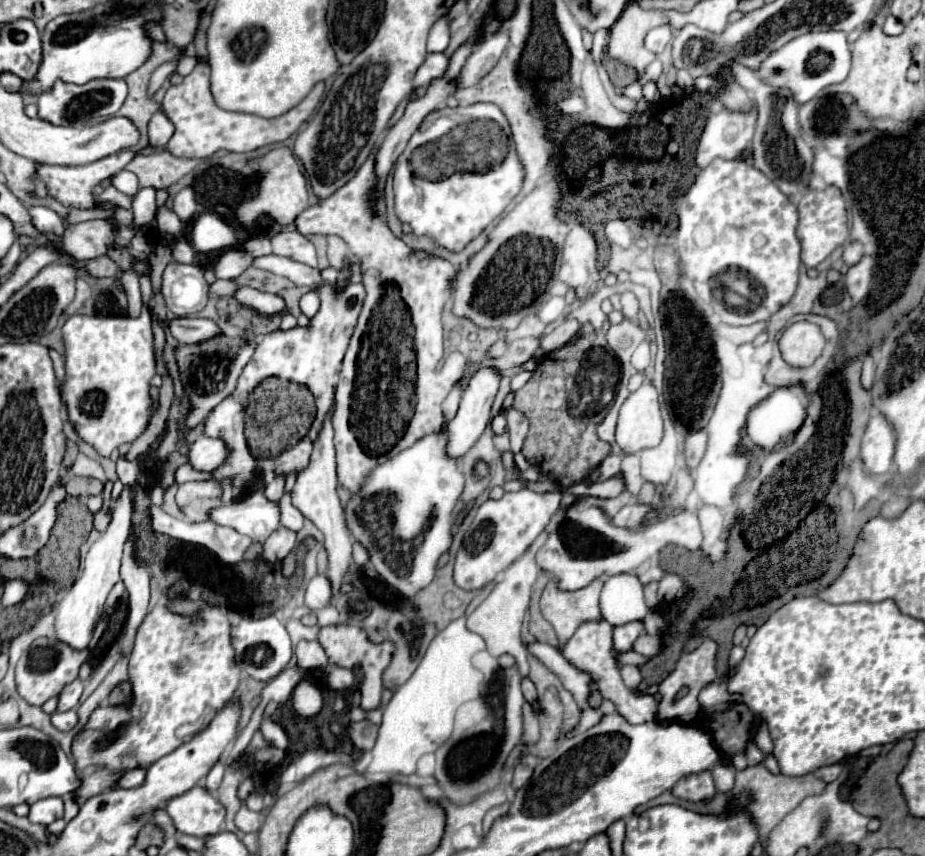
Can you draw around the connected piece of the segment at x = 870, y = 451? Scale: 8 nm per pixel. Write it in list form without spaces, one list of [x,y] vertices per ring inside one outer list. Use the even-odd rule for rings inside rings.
[[[877,414],[869,420],[867,430],[863,434],[863,442],[861,442],[863,464],[869,470],[869,474],[887,474],[893,468],[891,464],[893,456],[895,456],[895,430],[891,428],[891,424],[887,424],[887,418],[883,414]]]

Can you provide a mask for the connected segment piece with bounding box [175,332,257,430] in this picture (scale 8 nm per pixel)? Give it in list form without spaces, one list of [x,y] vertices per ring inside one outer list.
[[[247,332],[243,334],[219,334],[211,340],[199,342],[199,344],[181,344],[175,348],[175,360],[179,366],[181,382],[185,386],[185,398],[189,402],[189,412],[183,418],[183,428],[191,430],[203,424],[207,414],[221,404],[237,384],[237,378],[243,370],[243,366],[249,362],[257,348],[255,336],[249,336]]]

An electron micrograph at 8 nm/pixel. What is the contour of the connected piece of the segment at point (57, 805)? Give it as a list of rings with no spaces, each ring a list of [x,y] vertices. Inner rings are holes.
[[[47,798],[47,800],[39,800],[35,804],[29,806],[29,816],[27,816],[33,824],[51,824],[57,818],[63,818],[63,800],[61,798]]]

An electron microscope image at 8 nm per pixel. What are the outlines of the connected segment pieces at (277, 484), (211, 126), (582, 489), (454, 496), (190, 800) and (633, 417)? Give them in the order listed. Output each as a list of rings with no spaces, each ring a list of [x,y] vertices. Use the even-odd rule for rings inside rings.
[[[283,476],[273,478],[273,480],[267,484],[267,488],[265,488],[265,496],[267,496],[267,500],[275,500],[275,502],[279,502],[281,496],[283,496],[283,484],[285,484]]]
[[[199,60],[195,70],[189,76],[185,76],[179,86],[171,86],[163,100],[163,112],[175,126],[175,134],[169,140],[169,152],[185,158],[207,158],[217,150],[251,152],[269,144],[283,142],[291,134],[295,134],[299,126],[313,114],[313,110],[321,102],[323,90],[325,90],[323,82],[315,84],[315,88],[295,108],[277,118],[259,118],[245,116],[239,112],[227,112],[213,104],[213,98],[209,96],[209,62]]]
[[[613,476],[605,482],[593,484],[593,486],[583,486],[583,484],[575,484],[571,486],[567,492],[575,494],[575,496],[597,496],[597,498],[615,498],[619,496],[623,490],[623,480]]]
[[[445,432],[429,434],[417,440],[411,448],[377,466],[367,478],[363,490],[351,496],[349,504],[345,506],[345,518],[351,534],[369,550],[371,564],[377,568],[377,572],[405,598],[413,598],[433,580],[439,556],[451,546],[451,514],[463,490],[463,474],[459,464],[447,458],[445,444]]]
[[[201,786],[191,788],[179,798],[173,798],[165,806],[165,812],[179,834],[207,838],[223,830],[225,808]]]
[[[645,382],[633,392],[619,410],[617,444],[627,454],[659,446],[663,436],[663,418],[659,410],[659,396],[651,382]]]

